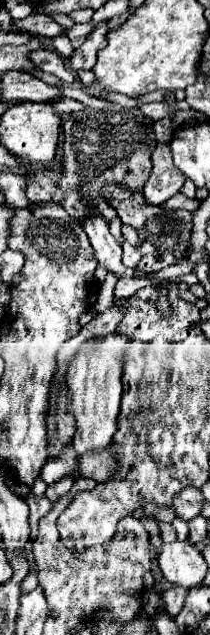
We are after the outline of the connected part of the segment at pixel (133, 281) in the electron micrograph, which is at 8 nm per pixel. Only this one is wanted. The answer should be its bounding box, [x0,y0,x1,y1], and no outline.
[114,277,151,297]

